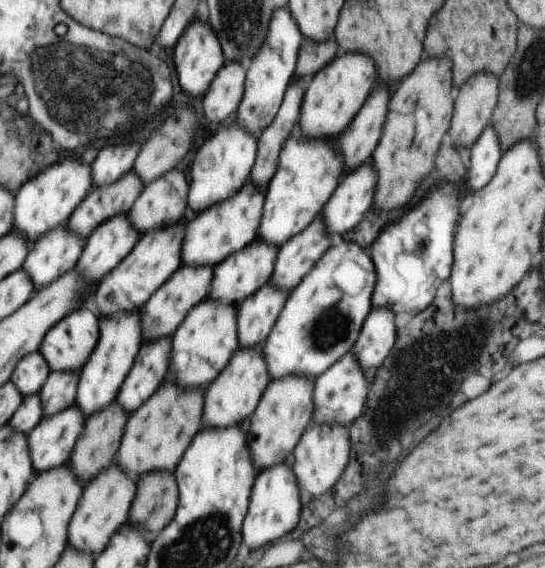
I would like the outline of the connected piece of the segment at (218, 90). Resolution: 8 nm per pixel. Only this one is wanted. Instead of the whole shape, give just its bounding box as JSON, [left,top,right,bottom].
[202,62,245,128]

